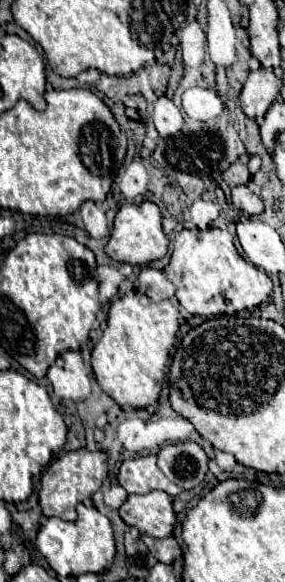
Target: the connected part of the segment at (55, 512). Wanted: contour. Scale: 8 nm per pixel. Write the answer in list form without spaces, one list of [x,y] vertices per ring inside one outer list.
[[[77,450],[77,452],[67,452],[61,458],[55,458],[41,478],[39,506],[41,506],[43,516],[47,518],[57,516],[61,520],[73,522],[77,518],[75,506],[91,498],[101,488],[105,476],[107,476],[107,456],[103,452]]]

